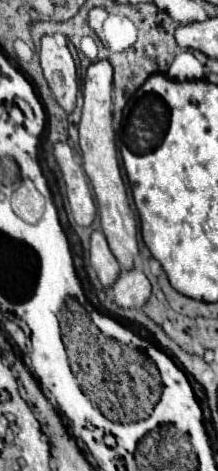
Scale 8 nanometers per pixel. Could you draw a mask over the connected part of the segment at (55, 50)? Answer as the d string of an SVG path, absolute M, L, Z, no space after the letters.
M43 36L39 46L41 68L45 80L57 100L57 104L71 114L77 100L77 68L73 56L65 44L59 44L55 36Z

